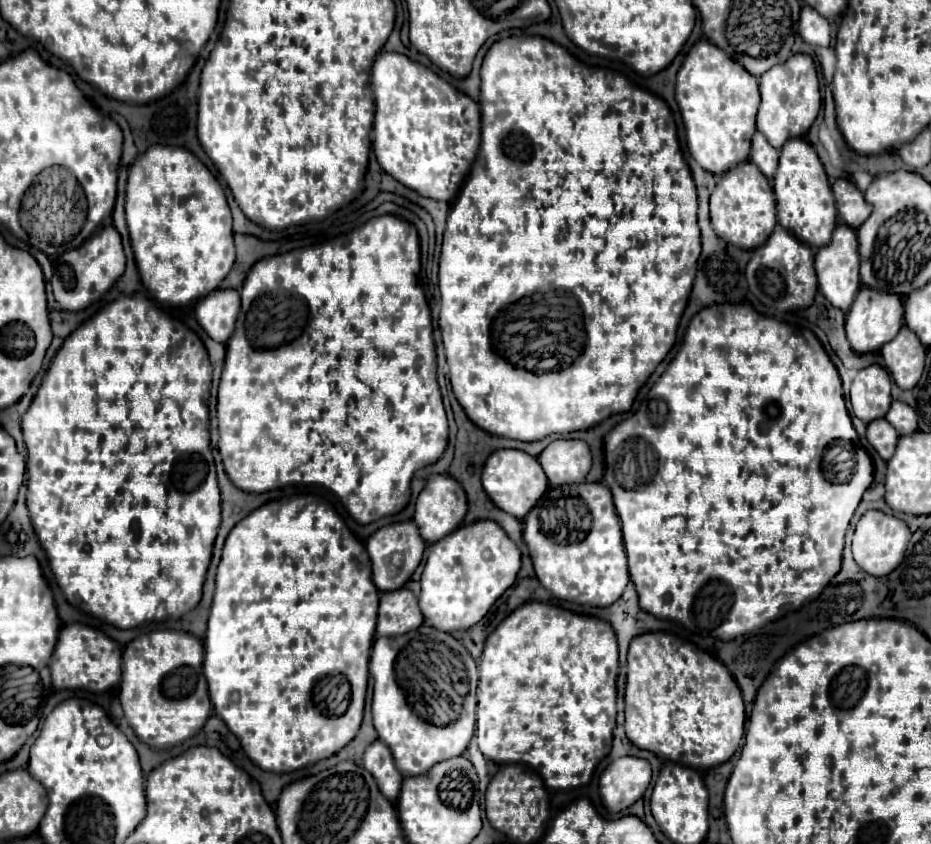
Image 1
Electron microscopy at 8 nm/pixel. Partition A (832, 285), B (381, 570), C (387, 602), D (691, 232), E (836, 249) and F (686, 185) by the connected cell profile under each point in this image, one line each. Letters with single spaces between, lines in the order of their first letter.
A E
B
C
D F

